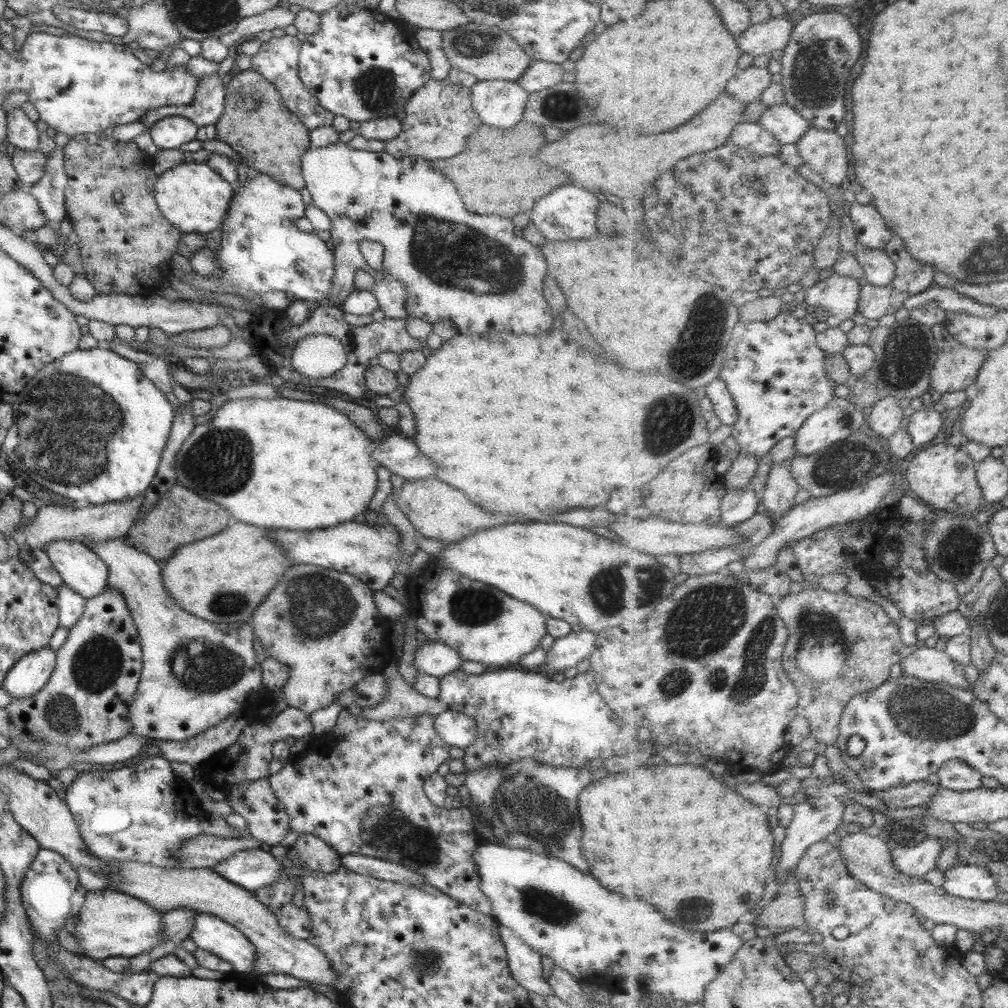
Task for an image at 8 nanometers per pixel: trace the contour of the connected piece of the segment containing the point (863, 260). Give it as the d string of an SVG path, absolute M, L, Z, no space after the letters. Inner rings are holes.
M860 245L855 255L864 268L867 282L885 286L896 278L896 264L884 249L872 249Z

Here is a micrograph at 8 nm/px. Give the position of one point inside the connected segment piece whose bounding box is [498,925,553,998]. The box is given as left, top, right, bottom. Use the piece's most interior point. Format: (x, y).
(524, 965)

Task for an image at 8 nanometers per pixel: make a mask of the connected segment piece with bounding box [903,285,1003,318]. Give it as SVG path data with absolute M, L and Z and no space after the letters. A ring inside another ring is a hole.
M936 285L927 290L910 296L904 304L907 311L927 306L932 300L936 300L938 305L948 312L958 312L972 314L975 316L989 318L999 315L1003 309L992 304L983 304L971 296L957 292L954 288L938 287Z

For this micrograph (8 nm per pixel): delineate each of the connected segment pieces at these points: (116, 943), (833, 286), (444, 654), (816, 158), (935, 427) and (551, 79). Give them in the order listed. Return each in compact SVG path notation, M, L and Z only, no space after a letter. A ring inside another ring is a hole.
M109 888L87 891L72 928L76 948L90 959L111 957L134 957L148 951L162 941L160 916L163 912L153 910L143 900Z
M834 272L809 288L805 303L819 310L821 327L838 327L841 322L860 313L861 287L859 279Z
M439 641L419 643L413 654L413 666L416 672L440 679L450 672L457 671L461 657L451 647Z
M812 128L796 143L800 155L825 183L845 186L849 172L849 150L845 136Z
M927 407L915 411L910 417L906 429L910 432L913 442L917 446L931 442L939 432L941 427L947 425L943 423L944 410L940 407Z
M532 60L525 73L516 81L516 84L528 94L539 92L539 90L550 88L554 84L562 82L563 74L564 70L557 64Z

